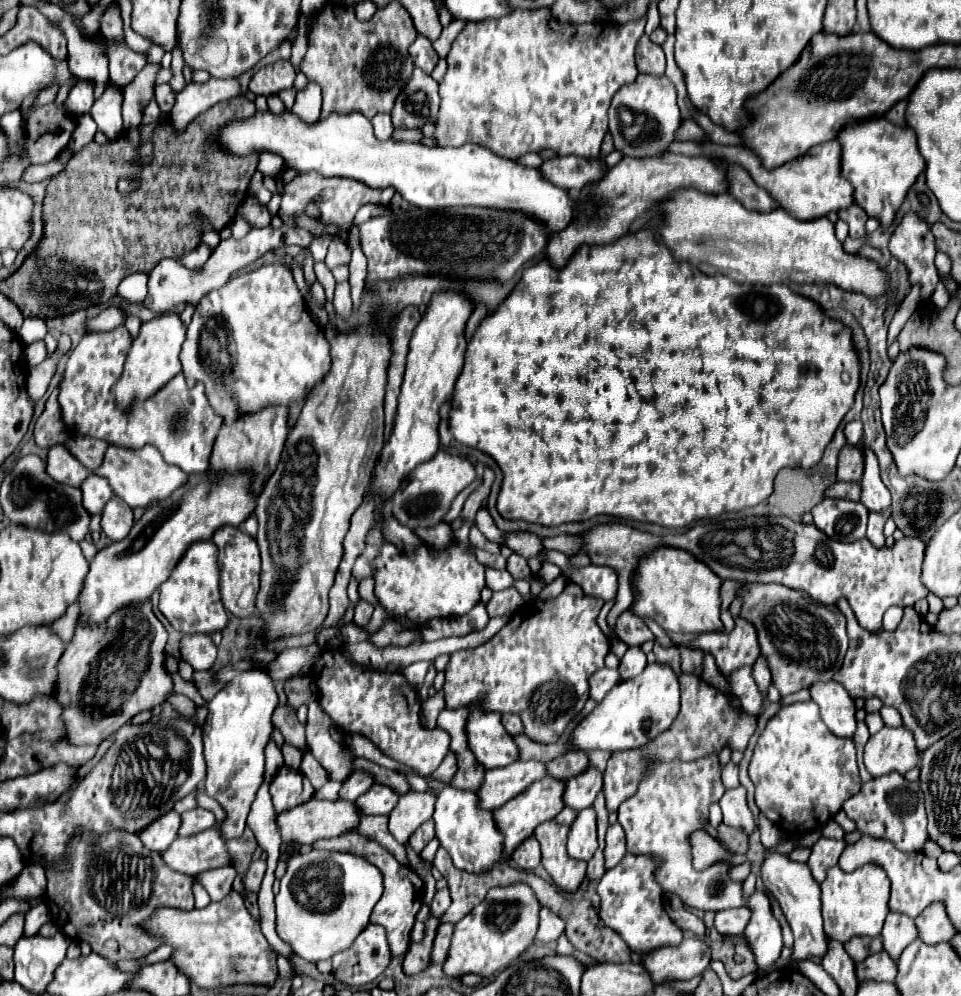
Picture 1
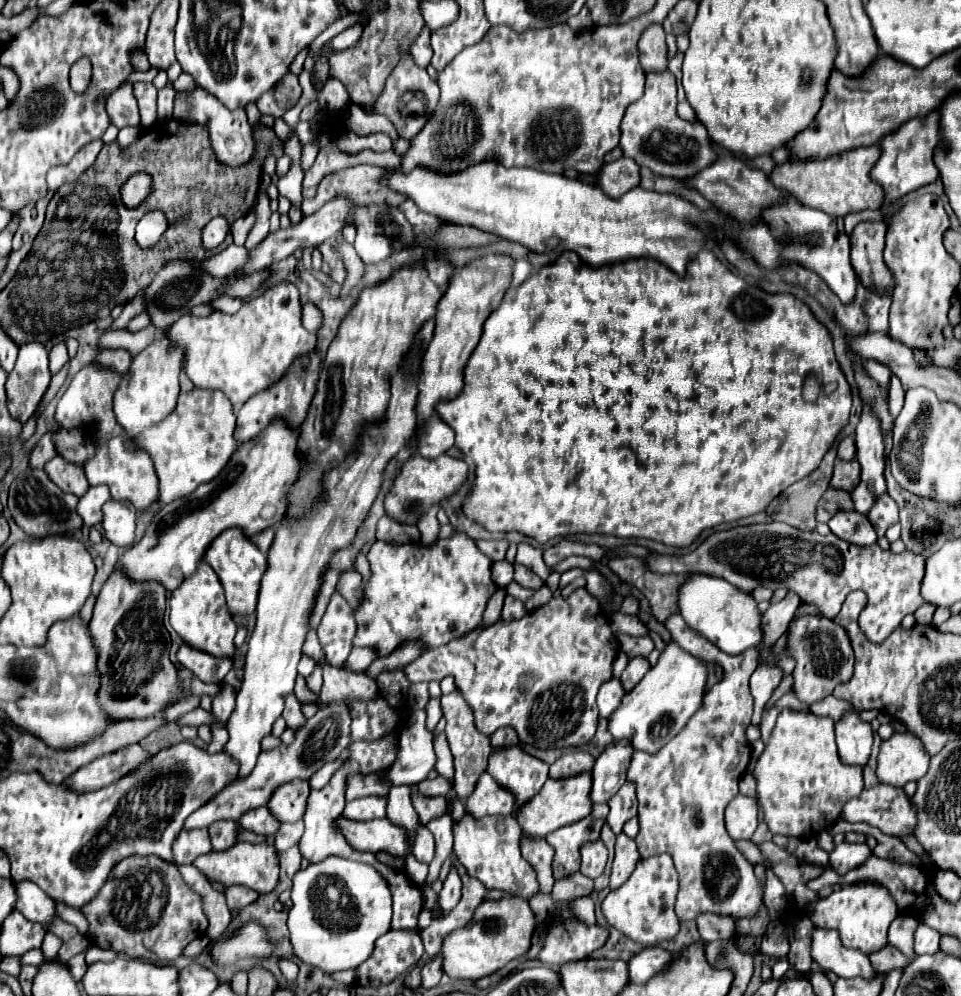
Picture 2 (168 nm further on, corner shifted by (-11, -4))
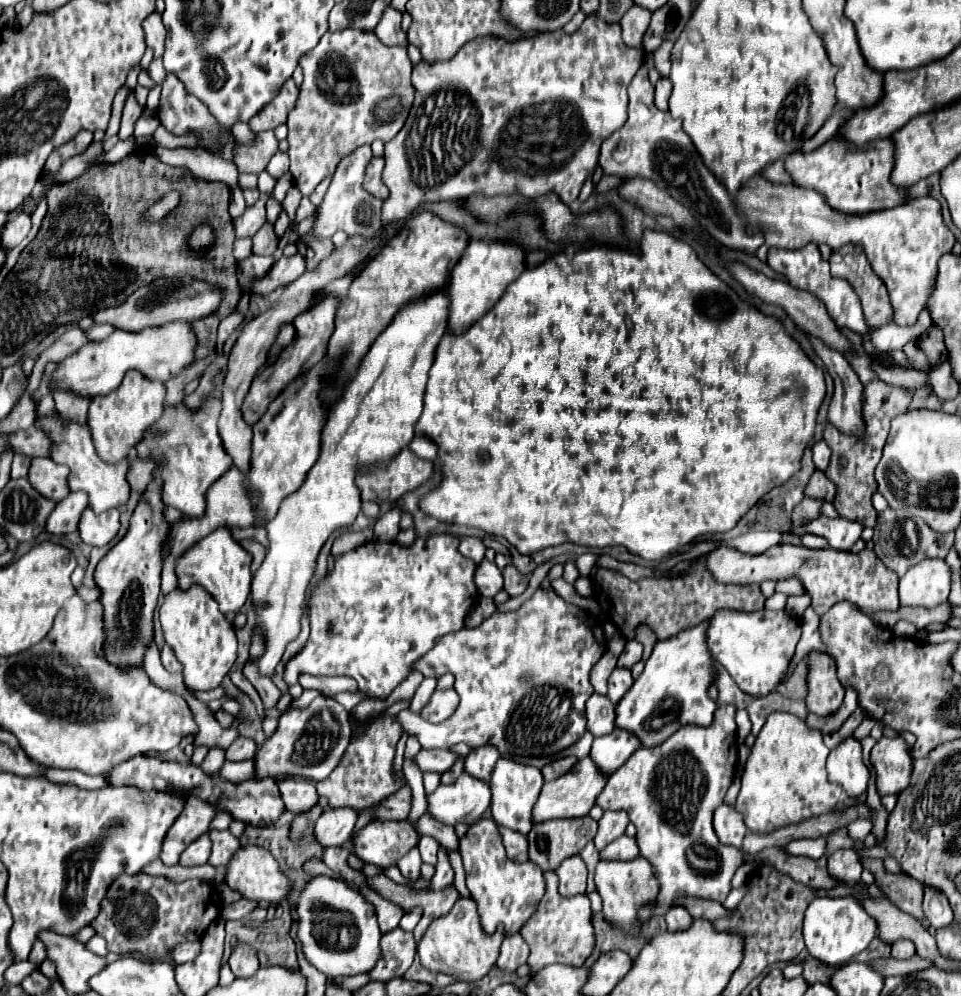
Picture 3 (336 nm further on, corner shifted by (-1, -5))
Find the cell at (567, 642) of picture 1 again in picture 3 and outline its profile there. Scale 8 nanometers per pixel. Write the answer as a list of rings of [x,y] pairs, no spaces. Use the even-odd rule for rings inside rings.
[[[537,589],[535,595],[525,601],[517,611],[495,611],[475,629],[461,629],[445,635],[437,645],[415,665],[425,677],[441,677],[447,671],[455,675],[455,691],[459,695],[457,711],[443,723],[421,723],[419,715],[399,713],[399,721],[411,737],[417,737],[423,749],[451,749],[457,743],[471,747],[493,745],[501,757],[545,757],[555,755],[577,739],[585,729],[585,701],[593,695],[589,683],[589,671],[605,653],[603,625],[585,609],[563,601],[551,589]]]

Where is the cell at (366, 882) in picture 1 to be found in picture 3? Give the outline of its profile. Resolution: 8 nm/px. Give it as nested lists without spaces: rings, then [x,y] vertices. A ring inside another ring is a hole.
[[[325,875],[315,877],[313,881],[307,883],[305,891],[299,897],[297,903],[297,913],[301,917],[299,921],[299,941],[303,945],[303,953],[311,965],[315,965],[321,973],[327,977],[349,977],[349,975],[359,975],[359,973],[369,973],[373,965],[381,959],[381,949],[379,949],[379,925],[377,925],[377,915],[371,903],[365,901],[365,897],[359,891],[349,889],[343,881],[329,879]]]

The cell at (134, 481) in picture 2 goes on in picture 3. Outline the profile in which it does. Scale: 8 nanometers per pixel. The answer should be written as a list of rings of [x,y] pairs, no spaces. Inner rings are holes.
[[[37,415],[35,425],[39,429],[43,429],[45,433],[49,433],[49,437],[53,437],[53,453],[49,453],[49,457],[55,463],[63,463],[71,469],[71,473],[67,477],[69,491],[85,491],[89,495],[89,507],[95,513],[103,513],[107,509],[127,503],[129,483],[127,483],[125,475],[129,469],[129,459],[123,459],[117,465],[103,463],[99,459],[99,455],[95,453],[89,429],[77,421],[65,421],[61,415],[45,415],[45,417]]]

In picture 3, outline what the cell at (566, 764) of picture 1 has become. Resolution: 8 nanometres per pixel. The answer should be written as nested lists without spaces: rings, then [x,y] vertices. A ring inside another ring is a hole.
[[[561,757],[561,759],[555,759],[555,761],[547,763],[547,765],[541,769],[541,773],[543,773],[545,781],[553,781],[553,779],[565,775],[575,763],[577,763],[577,757]]]

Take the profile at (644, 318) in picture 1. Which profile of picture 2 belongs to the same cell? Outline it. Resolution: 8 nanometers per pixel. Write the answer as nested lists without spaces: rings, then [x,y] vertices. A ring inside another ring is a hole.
[[[711,250],[699,252],[699,256],[695,256],[695,260],[689,264],[687,274],[683,278],[679,278],[673,270],[669,270],[667,266],[663,266],[661,262],[651,260],[651,258],[641,258],[641,260],[635,260],[635,262],[603,264],[603,268],[591,268],[583,260],[579,260],[579,256],[575,256],[573,252],[563,252],[553,264],[543,266],[539,272],[531,274],[519,288],[509,290],[505,294],[501,306],[487,318],[487,322],[483,326],[483,336],[481,336],[477,348],[473,350],[473,354],[471,354],[471,358],[469,358],[469,362],[465,366],[465,386],[463,386],[463,392],[457,398],[453,398],[453,400],[439,402],[437,404],[437,414],[455,430],[455,444],[461,448],[461,452],[475,462],[475,474],[477,474],[477,478],[473,482],[473,488],[471,488],[469,496],[463,502],[463,512],[469,518],[473,518],[475,522],[483,524],[487,530],[491,530],[491,532],[505,532],[507,530],[509,532],[513,528],[513,530],[517,530],[517,532],[521,532],[525,536],[535,538],[541,544],[547,542],[547,540],[551,540],[551,538],[555,538],[555,536],[567,536],[567,534],[577,534],[577,532],[585,532],[585,534],[599,532],[599,534],[613,534],[613,536],[623,536],[623,538],[629,538],[629,536],[653,538],[653,540],[659,540],[659,542],[669,544],[669,546],[689,546],[707,528],[713,528],[713,526],[717,526],[721,522],[733,522],[733,520],[739,520],[739,518],[745,518],[745,516],[763,512],[777,494],[781,494],[793,482],[799,482],[801,478],[805,478],[813,470],[817,470],[817,466],[821,464],[823,456],[833,446],[837,434],[847,426],[851,404],[853,404],[851,386],[845,380],[845,374],[841,372],[841,368],[839,368],[839,364],[835,360],[833,338],[831,338],[829,330],[815,318],[815,314],[811,312],[811,308],[805,302],[801,302],[799,298],[791,296],[791,294],[783,294],[783,292],[781,294],[769,294],[763,288],[759,288],[755,284],[749,284],[743,276],[731,272]],[[811,374],[821,380],[821,386],[825,388],[825,392],[829,392],[829,398],[817,398],[815,402],[805,402],[803,400],[803,394],[801,394],[803,392],[803,382]]]

